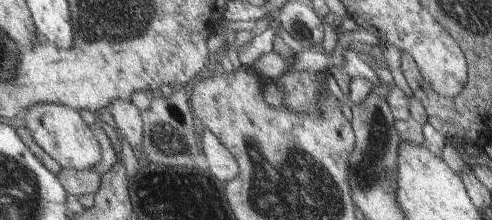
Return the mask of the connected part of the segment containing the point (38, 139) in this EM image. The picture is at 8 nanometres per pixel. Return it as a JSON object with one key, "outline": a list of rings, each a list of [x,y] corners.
{"outline":[[[38,104],[24,116],[26,129],[35,142],[64,169],[91,170],[102,161],[102,146],[79,111],[62,104]]]}

